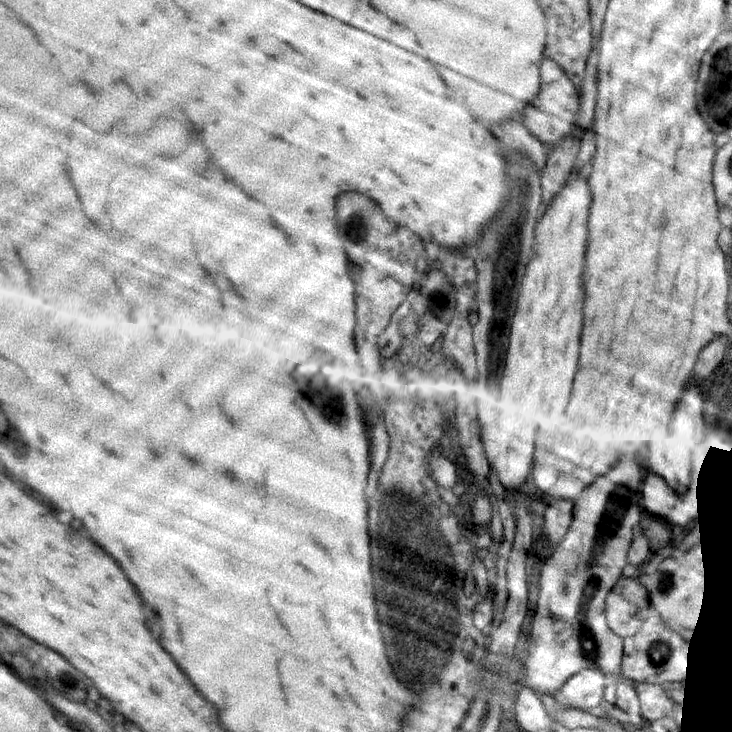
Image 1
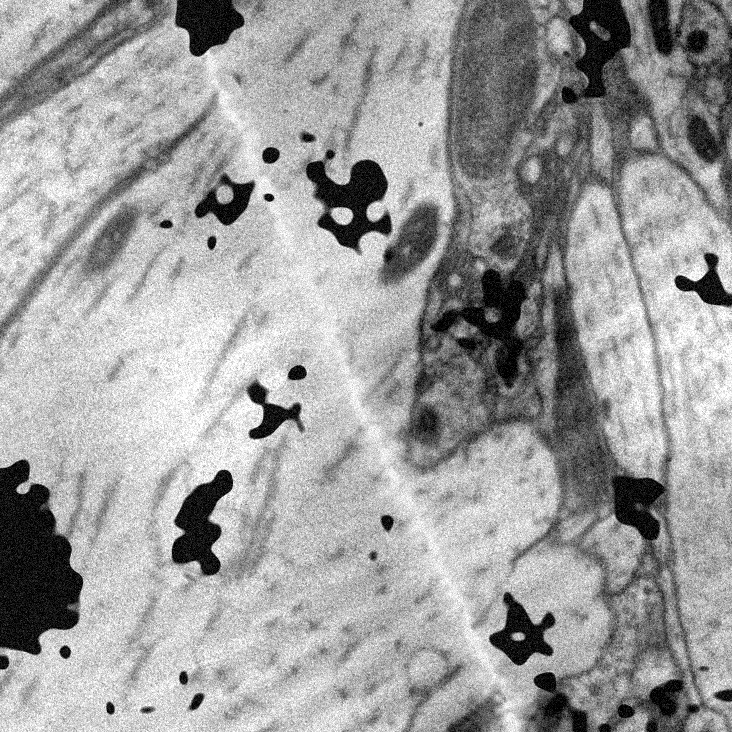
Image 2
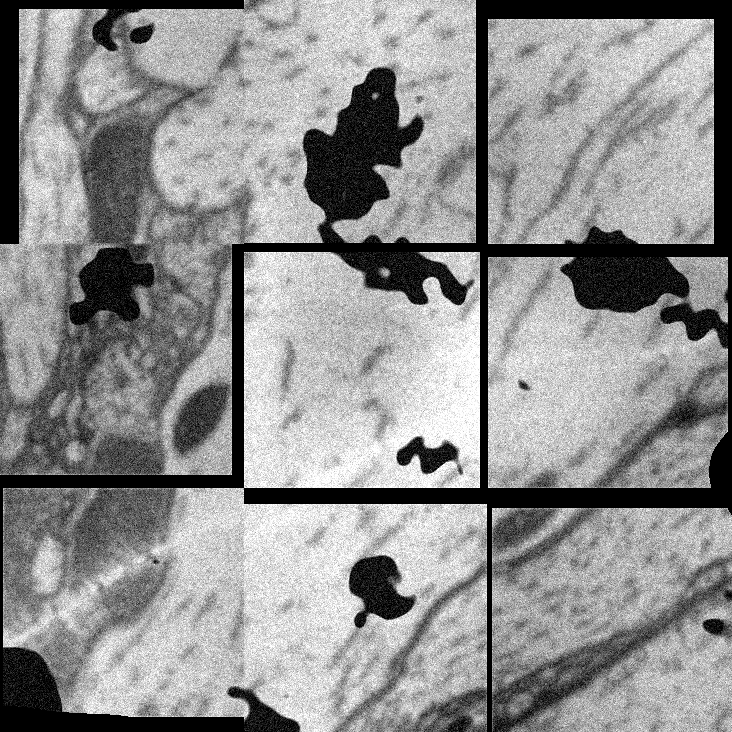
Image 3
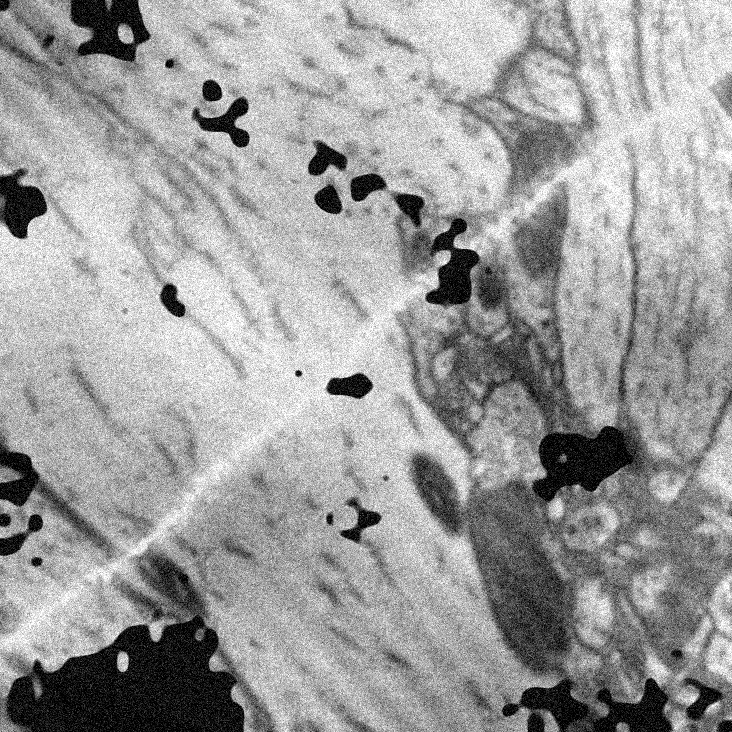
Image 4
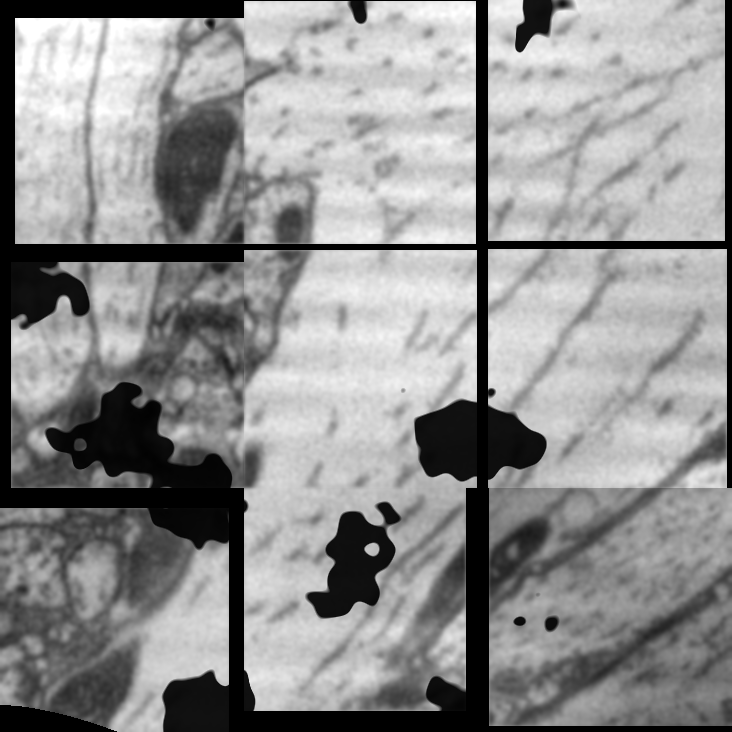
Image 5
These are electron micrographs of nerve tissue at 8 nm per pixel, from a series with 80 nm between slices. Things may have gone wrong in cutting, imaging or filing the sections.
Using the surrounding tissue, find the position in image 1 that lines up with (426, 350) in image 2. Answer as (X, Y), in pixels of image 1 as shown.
(364, 306)

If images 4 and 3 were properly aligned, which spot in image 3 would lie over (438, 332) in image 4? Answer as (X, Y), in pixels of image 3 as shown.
(183, 277)

